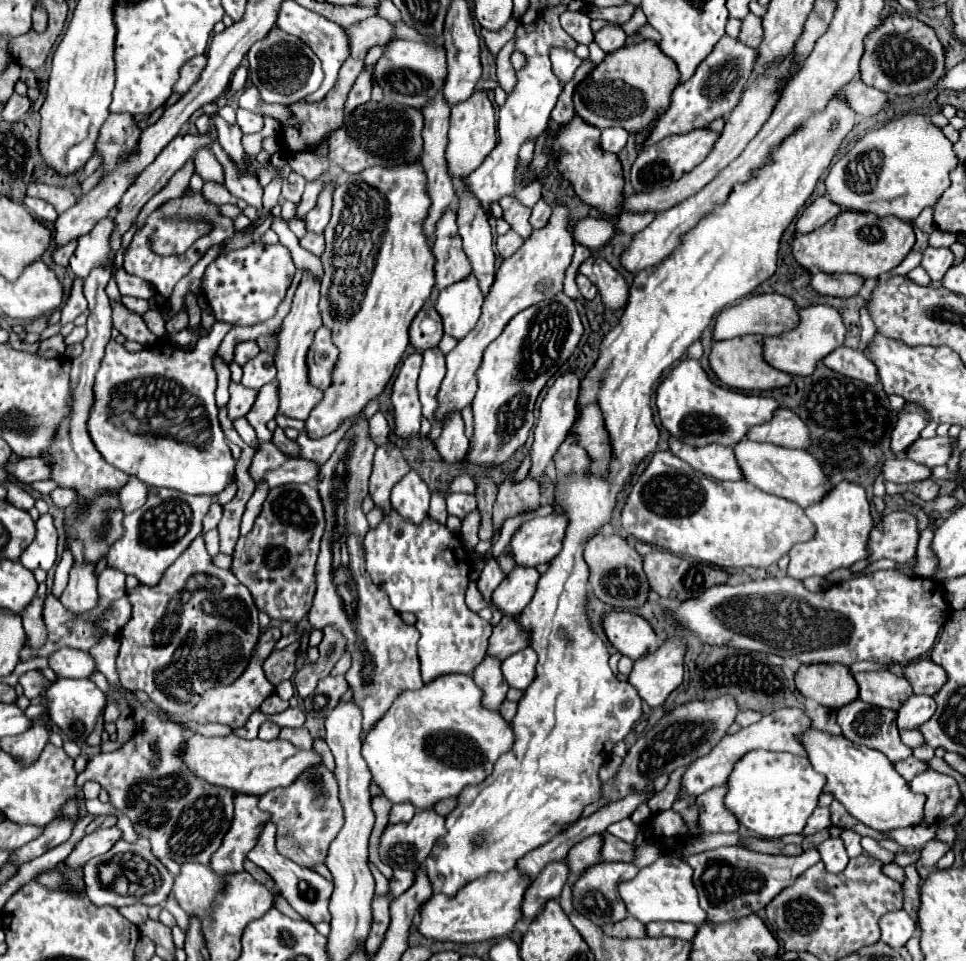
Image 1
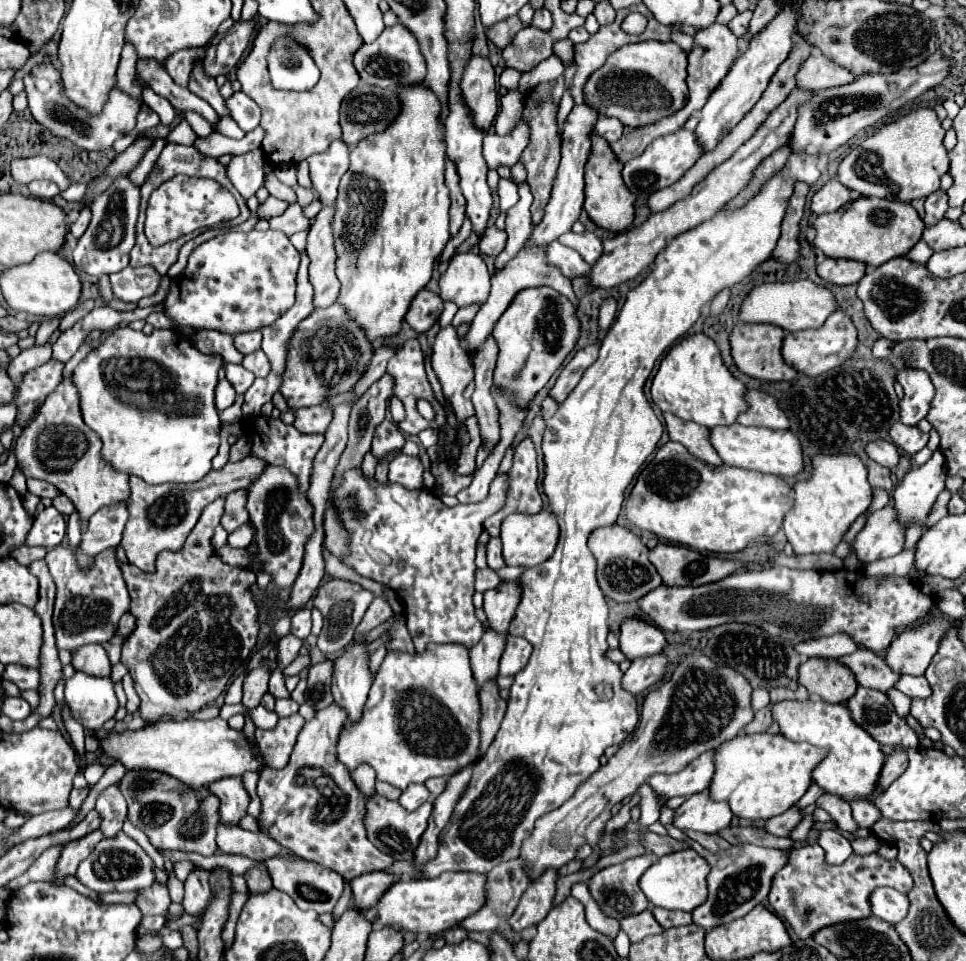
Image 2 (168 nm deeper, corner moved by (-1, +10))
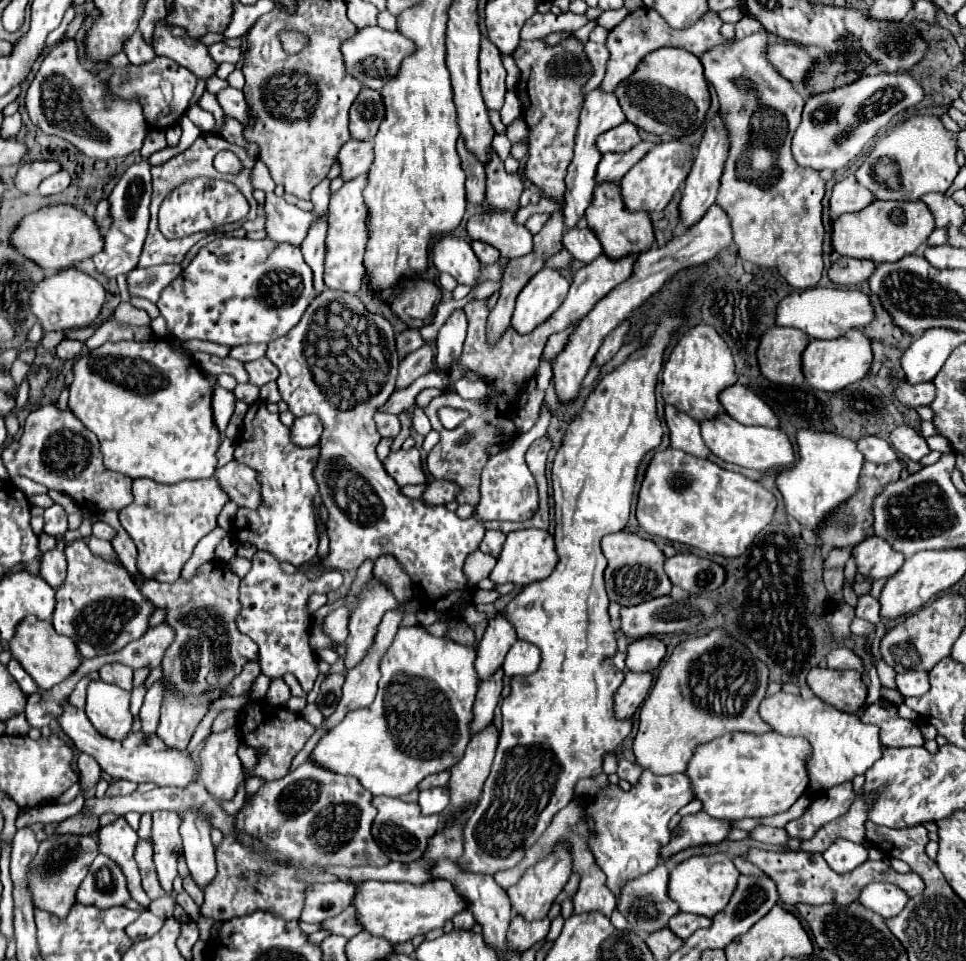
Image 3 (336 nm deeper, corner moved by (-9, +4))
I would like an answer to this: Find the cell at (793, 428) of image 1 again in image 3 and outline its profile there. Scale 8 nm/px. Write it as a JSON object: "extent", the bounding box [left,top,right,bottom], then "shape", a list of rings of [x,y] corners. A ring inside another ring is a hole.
{"extent":[719,383,779,427],"shape":[[[741,383],[729,385],[725,391],[721,391],[719,403],[733,419],[745,425],[763,425],[763,427],[779,425],[771,407]]]}

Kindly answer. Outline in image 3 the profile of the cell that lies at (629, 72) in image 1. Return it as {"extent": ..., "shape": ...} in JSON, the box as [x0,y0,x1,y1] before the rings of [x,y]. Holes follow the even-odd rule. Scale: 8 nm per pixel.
{"extent":[615,49,711,139],"shape":[[[657,49],[649,53],[639,63],[637,71],[615,89],[615,95],[619,97],[627,121],[649,133],[671,135],[677,139],[695,133],[711,107],[701,61],[685,49]]]}

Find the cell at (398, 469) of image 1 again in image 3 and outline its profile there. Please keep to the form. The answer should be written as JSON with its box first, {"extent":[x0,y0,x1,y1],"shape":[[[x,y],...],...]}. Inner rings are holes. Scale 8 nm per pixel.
{"extent":[373,411,401,437],"shape":[[[377,411],[373,415],[375,423],[377,423],[377,431],[381,437],[395,437],[399,431],[401,431],[401,423],[395,415],[391,413],[383,413],[383,411]]]}

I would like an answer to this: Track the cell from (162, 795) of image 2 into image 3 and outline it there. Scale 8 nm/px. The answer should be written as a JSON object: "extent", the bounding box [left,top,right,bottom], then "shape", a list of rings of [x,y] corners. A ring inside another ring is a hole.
{"extent":[153,813,181,893],"shape":[[[153,813],[153,847],[155,871],[161,887],[171,893],[177,875],[177,857],[181,855],[181,817],[177,813]]]}

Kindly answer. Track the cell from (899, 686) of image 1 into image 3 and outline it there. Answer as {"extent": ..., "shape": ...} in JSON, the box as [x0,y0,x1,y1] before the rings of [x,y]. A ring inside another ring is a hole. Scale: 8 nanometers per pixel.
{"extent":[827,647,863,673],"shape":[[[839,647],[827,655],[827,667],[829,669],[855,669],[863,673],[861,659],[851,649],[845,649],[845,647]]]}

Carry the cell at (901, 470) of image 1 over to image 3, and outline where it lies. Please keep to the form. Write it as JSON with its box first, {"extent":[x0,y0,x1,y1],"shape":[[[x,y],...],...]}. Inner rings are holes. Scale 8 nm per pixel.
{"extent":[857,437,897,463],"shape":[[[879,437],[859,439],[857,449],[863,453],[865,461],[871,461],[871,463],[889,463],[897,459],[893,447],[885,439],[879,439]]]}

